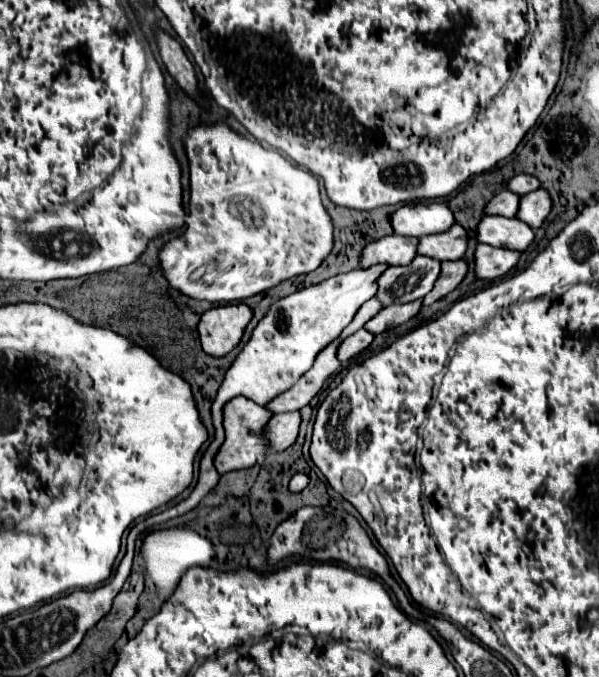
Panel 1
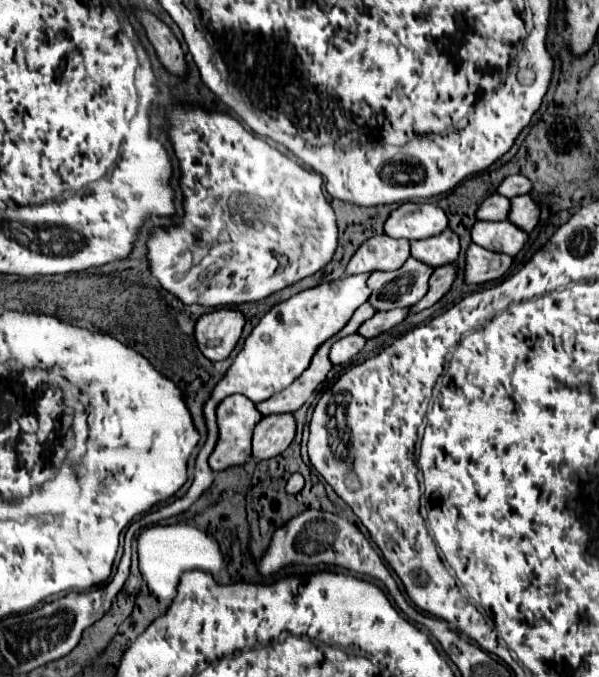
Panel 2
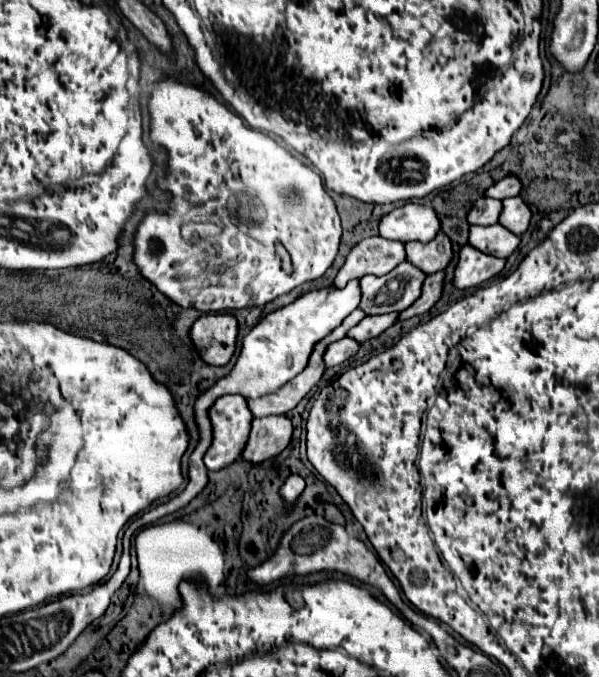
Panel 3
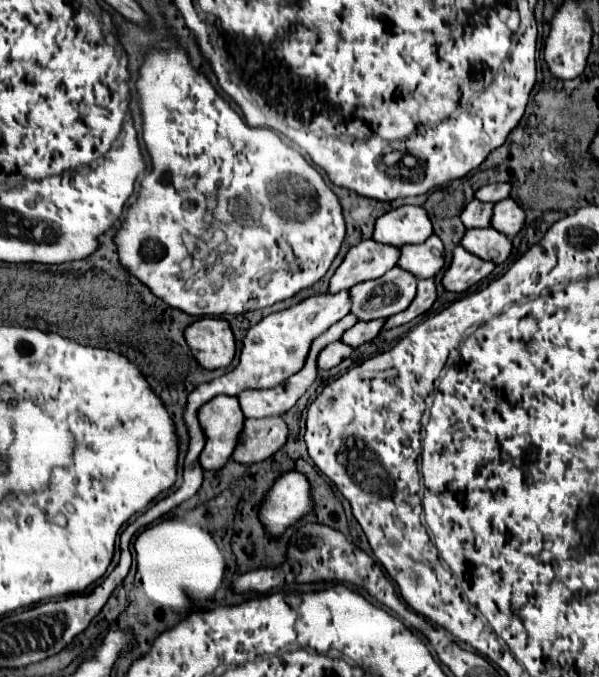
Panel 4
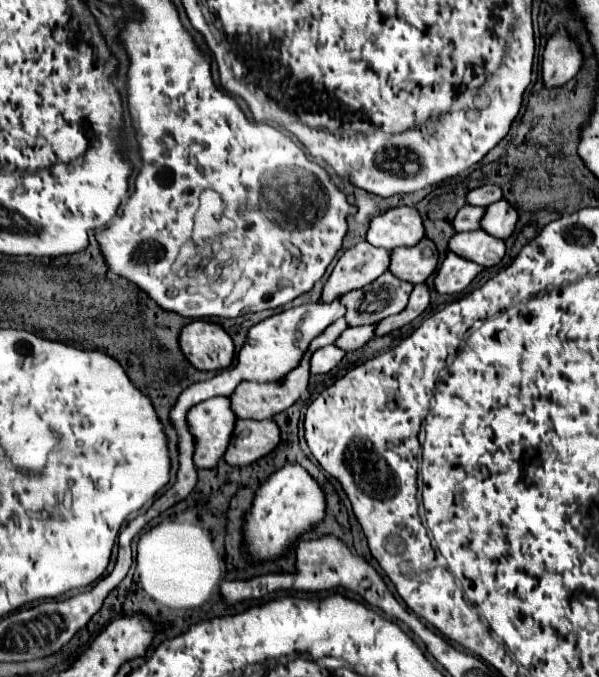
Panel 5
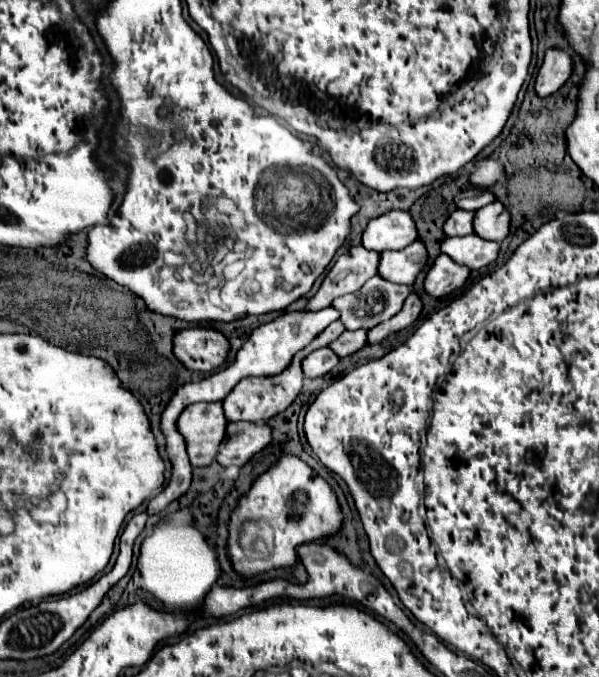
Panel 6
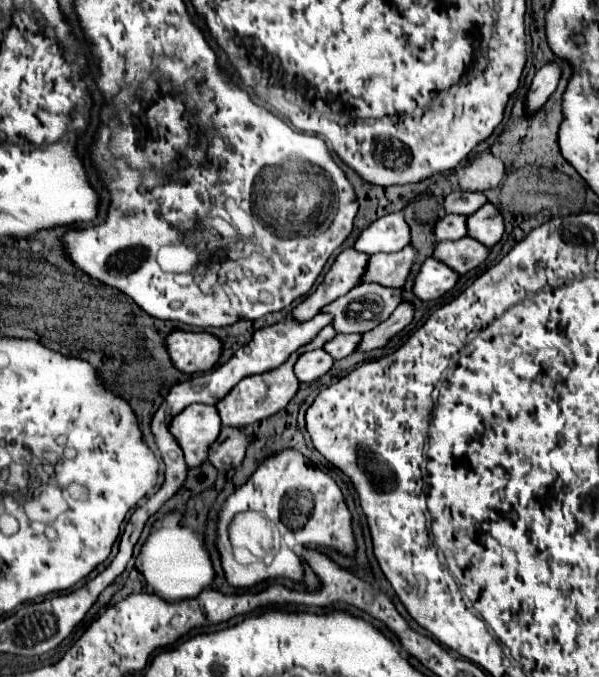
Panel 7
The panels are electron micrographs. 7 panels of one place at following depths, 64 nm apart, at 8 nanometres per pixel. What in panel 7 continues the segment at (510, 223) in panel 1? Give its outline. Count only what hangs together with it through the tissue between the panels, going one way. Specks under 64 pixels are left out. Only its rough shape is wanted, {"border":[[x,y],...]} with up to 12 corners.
{"border":[[474,238],[436,246],[434,258],[458,274],[476,268],[488,248]]}

